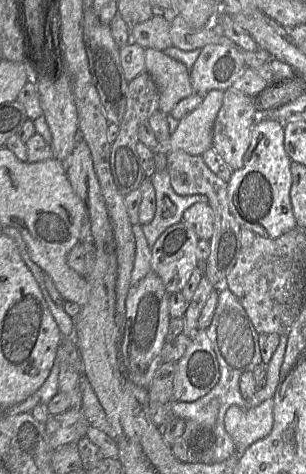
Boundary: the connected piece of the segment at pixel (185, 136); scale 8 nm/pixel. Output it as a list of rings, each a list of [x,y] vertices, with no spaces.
[[[211,90],[203,95],[201,104],[179,120],[178,127],[170,137],[157,142],[154,153],[168,154],[182,150],[191,155],[202,155],[212,147],[215,119],[221,108],[225,90]]]

